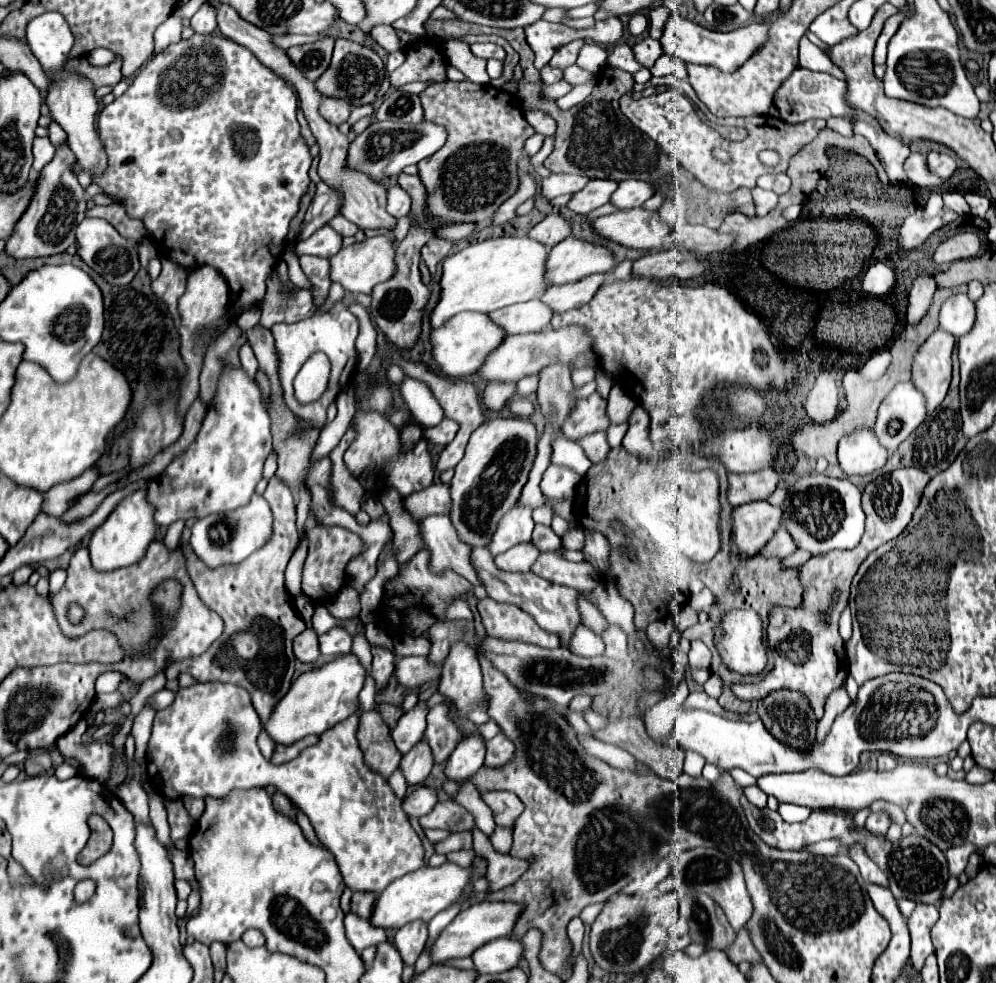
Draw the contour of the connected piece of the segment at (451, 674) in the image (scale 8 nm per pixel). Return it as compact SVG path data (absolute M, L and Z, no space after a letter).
M452 643L452 651L442 667L440 693L450 697L458 713L470 719L476 727L490 719L486 709L478 707L478 701L482 701L486 693L482 689L482 673L476 651L472 651L466 643Z

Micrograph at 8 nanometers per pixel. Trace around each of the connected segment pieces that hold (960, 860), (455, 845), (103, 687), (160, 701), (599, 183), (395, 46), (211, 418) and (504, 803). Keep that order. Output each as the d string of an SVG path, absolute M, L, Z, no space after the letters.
M964 843L960 847L950 847L946 851L946 859L948 859L948 867L950 867L950 875L960 875L968 863L968 857L976 851L976 845L972 843Z
M452 833L448 839L440 841L436 845L436 853L440 855L448 855L452 851L460 851L460 849L472 849L472 833Z
M104 673L104 675L100 675L98 679L96 679L96 683L94 683L94 689L96 689L96 693L112 693L112 691L116 691L116 687L118 687L118 683L122 683L124 681L124 675L122 673Z
M162 689L162 691L158 691L156 695L152 695L150 699L148 699L148 703L154 707L154 709L164 709L164 707L168 707L172 701L174 701L174 691L170 691L170 689Z
M592 179L584 191L578 191L572 195L572 199L566 203L566 207L578 215L588 215L590 211L602 207L610 201L610 195L616 191L618 183L610 179Z
M378 25L378 27L374 27L372 31L370 31L370 37L380 45L380 47L384 47L388 53L394 53L394 51L398 51L402 45L400 45L400 37L398 37L398 33L394 31L394 27L392 25Z
M226 369L192 447L174 459L158 479L150 481L146 499L154 507L156 525L168 527L176 519L202 519L210 513L248 505L256 483L262 479L262 465L270 451L270 417L256 381L242 369Z
M488 791L482 795L482 799L492 809L496 825L502 827L514 827L514 821L524 811L522 801L508 791Z

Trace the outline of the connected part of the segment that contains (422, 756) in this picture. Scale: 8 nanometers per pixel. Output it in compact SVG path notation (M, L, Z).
M424 741L416 743L406 755L402 755L402 761L400 761L400 771L402 771L408 787L420 785L430 775L432 767L434 767L432 751Z

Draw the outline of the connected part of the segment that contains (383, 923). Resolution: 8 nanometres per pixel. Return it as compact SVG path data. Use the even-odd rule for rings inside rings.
M444 863L440 867L420 867L412 873L406 873L404 877L394 879L384 891L378 893L374 901L374 909L370 915L370 925L382 927L382 929L400 929L402 925L422 919L430 921L436 913L446 909L450 903L456 903L462 899L462 891L472 875L472 867L458 867L454 863Z

